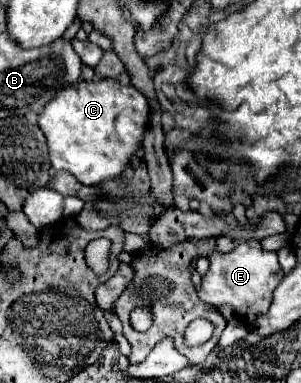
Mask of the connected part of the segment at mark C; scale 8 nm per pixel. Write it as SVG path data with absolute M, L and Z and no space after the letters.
M79 79L73 85L63 85L63 89L45 105L45 109L39 113L39 127L43 135L47 137L47 147L49 147L49 157L53 171L69 171L71 175L77 177L83 185L95 185L105 179L117 179L125 169L137 167L139 159L135 157L137 153L137 141L143 139L147 131L147 121L149 121L149 105L145 97L131 85L121 85L115 79L101 79L101 81L83 81Z

